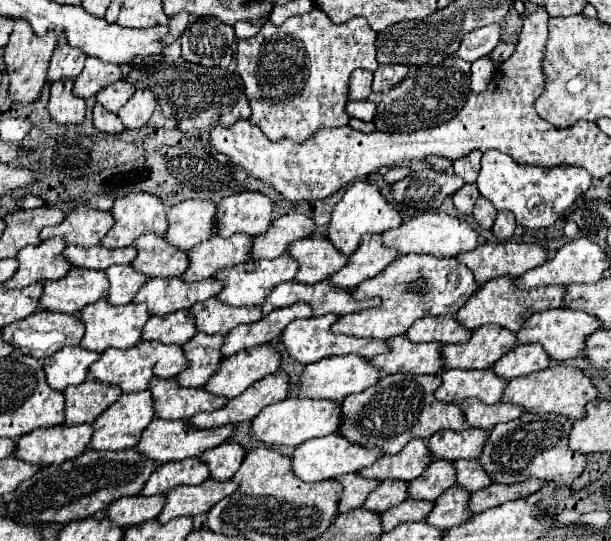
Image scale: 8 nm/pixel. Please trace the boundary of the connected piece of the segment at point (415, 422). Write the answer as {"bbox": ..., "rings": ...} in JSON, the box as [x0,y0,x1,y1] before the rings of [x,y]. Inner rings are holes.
{"bbox":[341,374,467,454],"rings":[[[393,374],[385,376],[375,384],[375,388],[367,388],[365,392],[351,394],[343,400],[343,426],[341,432],[347,440],[361,446],[377,446],[385,454],[397,454],[403,446],[413,438],[431,438],[439,430],[463,430],[467,422],[463,420],[463,412],[459,404],[439,402],[433,392],[441,386],[441,376],[437,374]]]}

